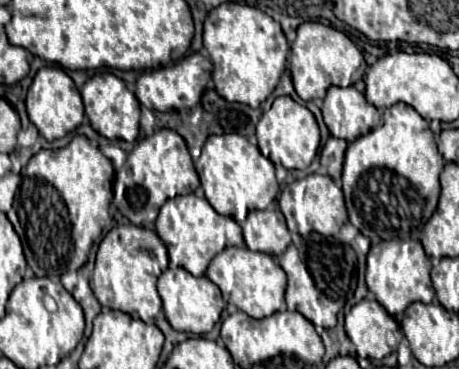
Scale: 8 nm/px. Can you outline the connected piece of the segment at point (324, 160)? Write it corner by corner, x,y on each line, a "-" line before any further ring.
330,137
330,139
326,141
326,145
322,147
322,153
320,153
320,163
322,163
322,167
328,171
328,175
330,175
336,183
340,181
346,147
348,147
348,143
346,143
344,139

